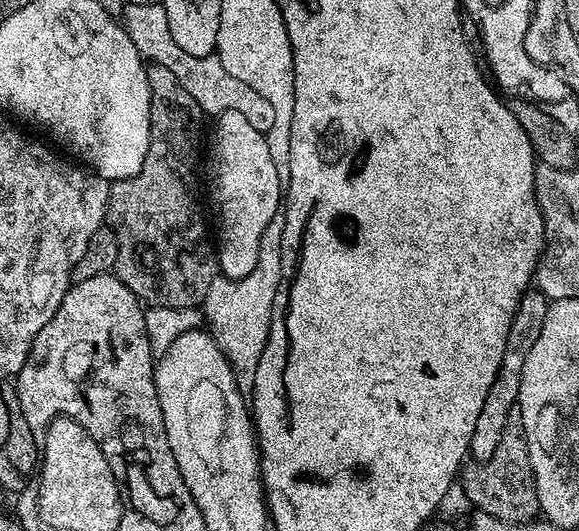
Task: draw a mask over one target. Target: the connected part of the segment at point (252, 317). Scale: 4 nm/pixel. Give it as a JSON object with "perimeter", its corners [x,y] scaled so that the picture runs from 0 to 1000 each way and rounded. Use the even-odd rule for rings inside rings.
{"perimeter":[[[482,403],[470,418],[463,418],[463,433],[456,433],[456,448],[449,448],[449,486],[440,507],[418,525],[378,524],[366,531],[352,567],[352,603],[370,640],[383,653],[383,663],[404,699],[404,718],[420,734],[437,733],[442,719],[442,689],[449,689],[449,667],[456,667],[456,652],[463,644],[466,608],[477,586],[480,550],[487,542],[487,443],[494,424],[492,405]]]}

